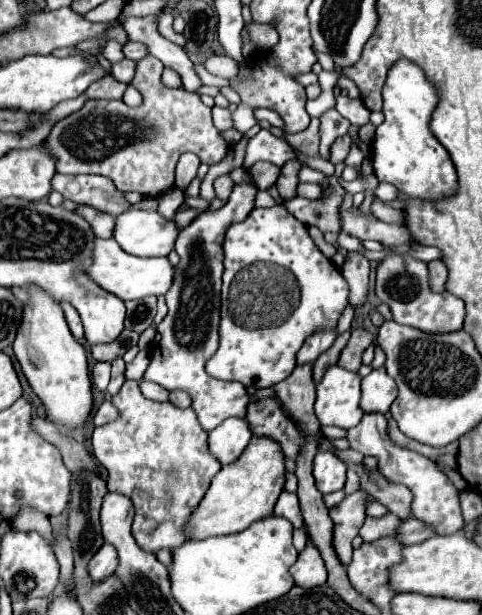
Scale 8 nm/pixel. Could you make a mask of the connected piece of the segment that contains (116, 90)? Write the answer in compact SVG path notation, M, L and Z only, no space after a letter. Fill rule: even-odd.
M108 74L108 76L104 76L102 80L94 82L94 84L86 90L86 94L88 94L88 98L114 98L114 100L122 100L122 94L124 94L126 86L128 86L128 84L116 82L116 80Z

